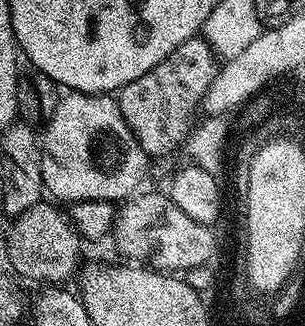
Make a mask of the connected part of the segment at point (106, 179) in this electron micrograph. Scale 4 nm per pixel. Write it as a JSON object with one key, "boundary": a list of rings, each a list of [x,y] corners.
{"boundary":[[[82,91],[63,94],[59,98],[56,109],[49,112],[44,123],[45,127],[42,186],[51,200],[61,201],[66,205],[89,199],[122,201],[139,190],[138,182],[146,171],[148,156],[138,144],[137,137],[130,131],[128,124],[125,123],[124,117],[121,116],[117,98],[110,95],[86,95]]]}

